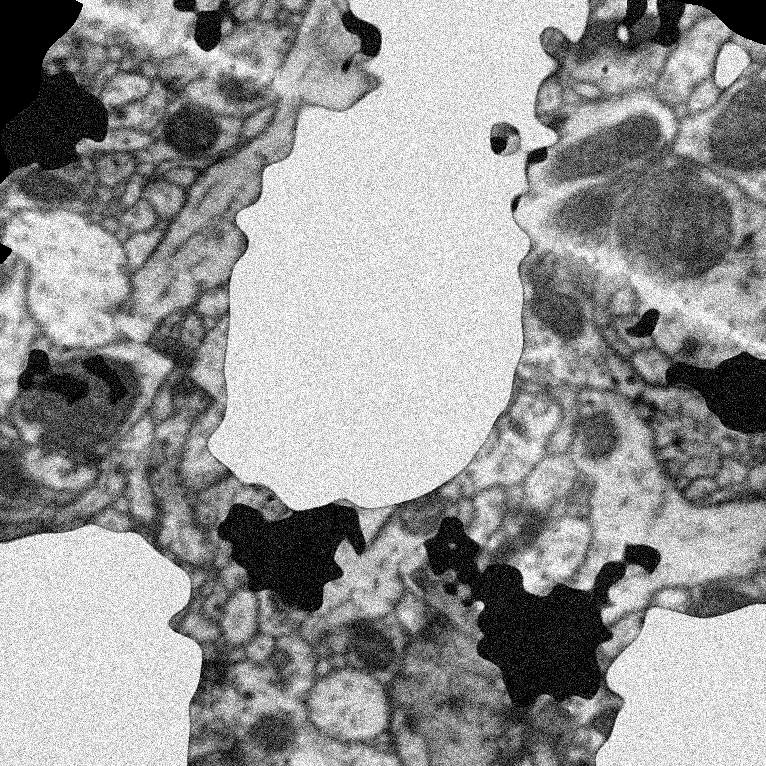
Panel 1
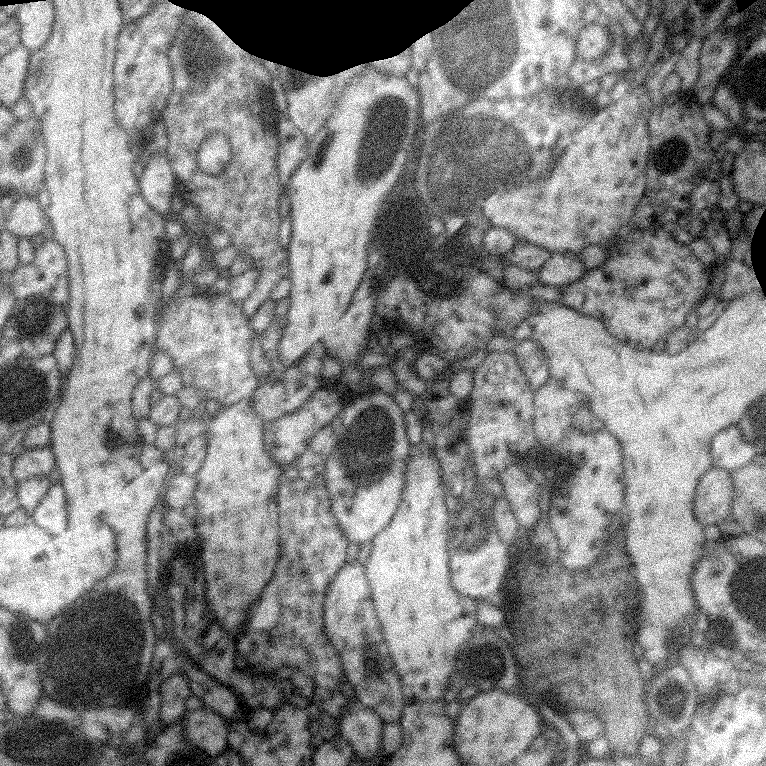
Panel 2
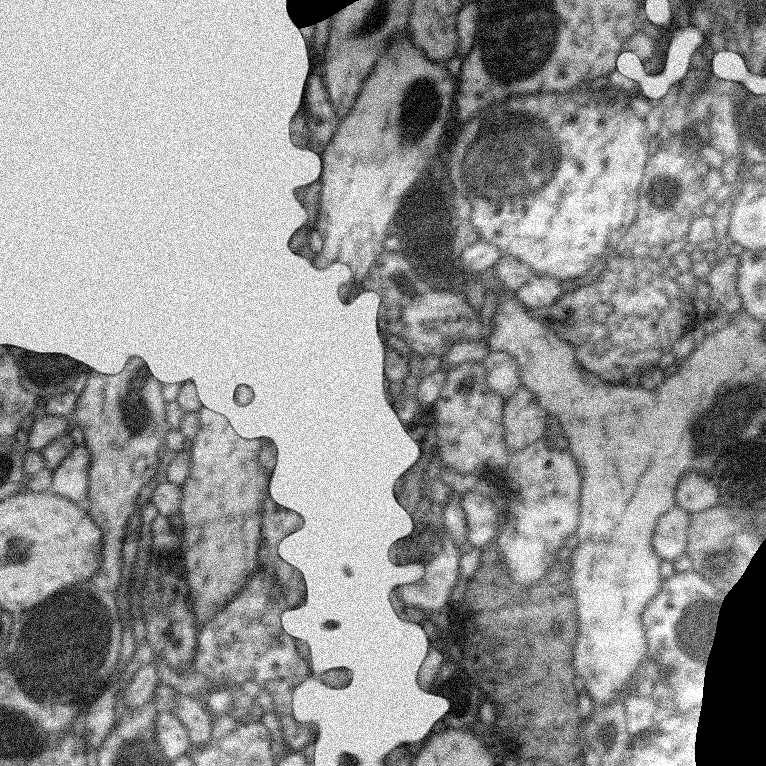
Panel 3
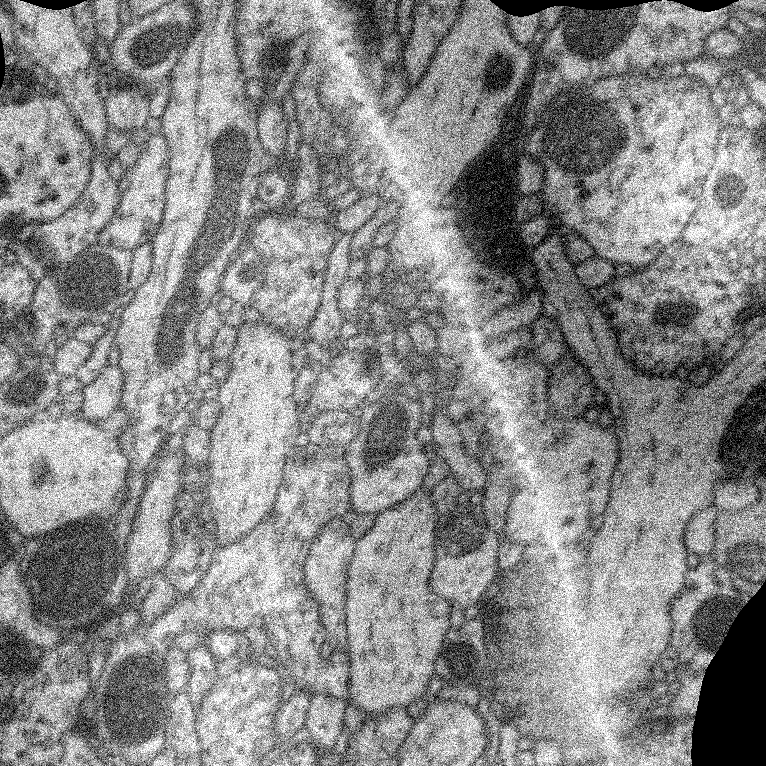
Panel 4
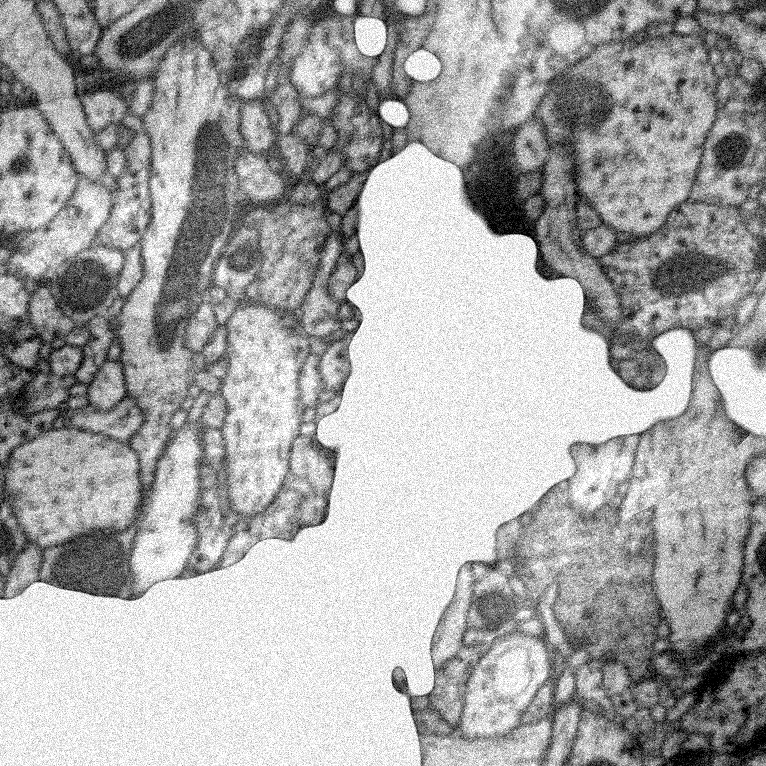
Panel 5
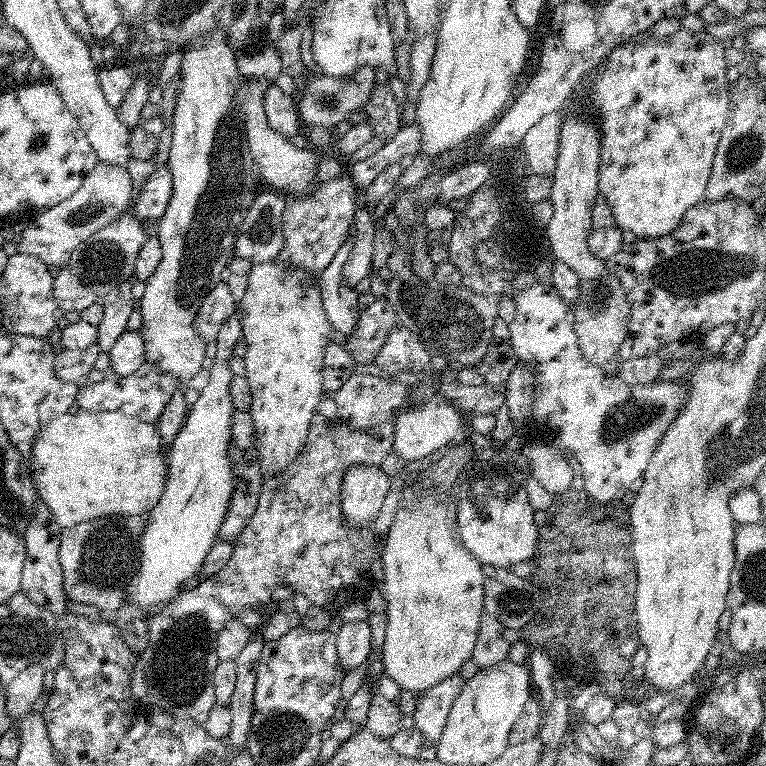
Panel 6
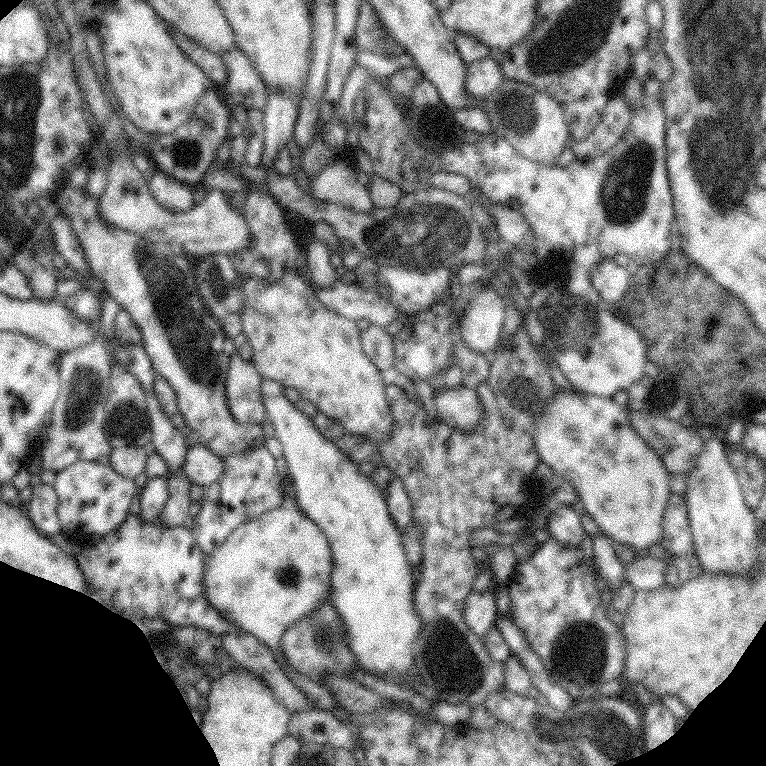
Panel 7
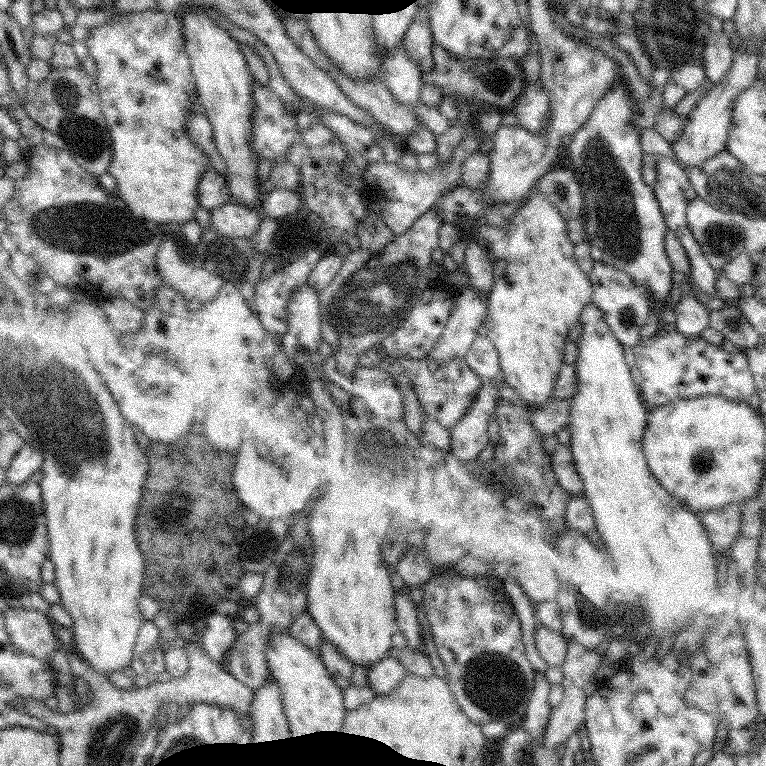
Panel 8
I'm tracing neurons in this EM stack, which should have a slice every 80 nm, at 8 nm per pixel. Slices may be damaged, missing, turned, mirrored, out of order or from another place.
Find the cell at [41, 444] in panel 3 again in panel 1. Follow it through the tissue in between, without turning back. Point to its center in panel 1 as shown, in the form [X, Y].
[166, 199]

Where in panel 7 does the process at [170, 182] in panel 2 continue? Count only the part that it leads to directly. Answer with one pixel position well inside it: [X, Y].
[174, 196]

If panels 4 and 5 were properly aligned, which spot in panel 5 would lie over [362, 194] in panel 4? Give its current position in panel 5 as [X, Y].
[345, 177]

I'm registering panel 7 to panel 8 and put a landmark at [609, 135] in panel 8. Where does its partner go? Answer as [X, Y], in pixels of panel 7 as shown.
[140, 270]

